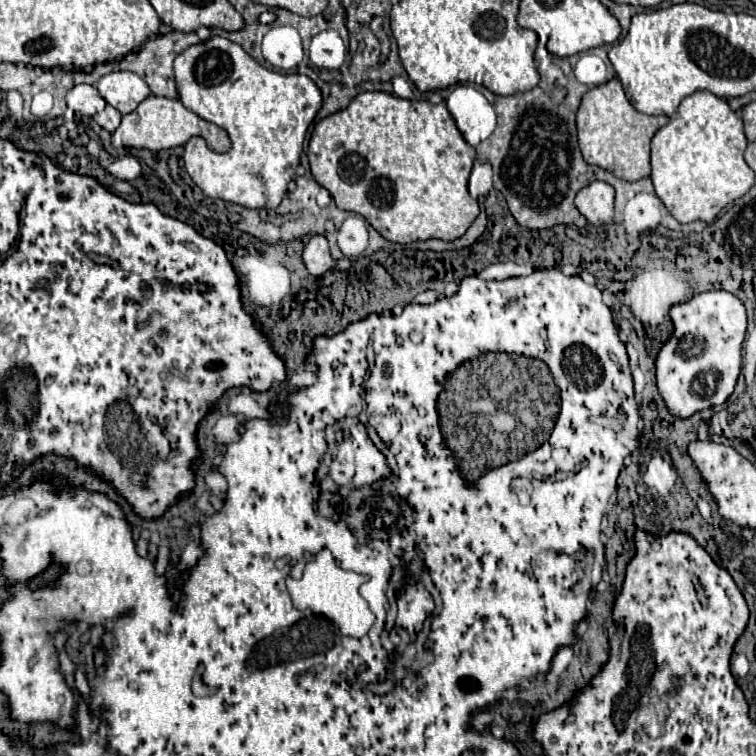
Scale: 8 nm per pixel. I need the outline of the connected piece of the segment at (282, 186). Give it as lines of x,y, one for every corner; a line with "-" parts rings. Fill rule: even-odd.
213,36
211,40
181,52
175,58
175,82
183,106
195,112
199,118
223,126
231,138
231,148
223,154
209,150
203,138
191,138
185,144
183,160
193,182
203,190
205,196
211,198
221,198
245,208
277,208
299,166
305,132
321,108
321,90
317,84
301,74
279,74
267,70
239,44
223,36

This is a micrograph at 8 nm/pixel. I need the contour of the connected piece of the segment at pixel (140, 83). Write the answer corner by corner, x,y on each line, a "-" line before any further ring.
111,72
105,74
99,84
99,94
107,104
117,108
123,116
133,112
149,94
147,82
133,72

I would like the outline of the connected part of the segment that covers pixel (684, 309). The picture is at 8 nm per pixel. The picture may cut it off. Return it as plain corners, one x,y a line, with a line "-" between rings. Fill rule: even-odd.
725,290
701,292
691,300
675,304
669,312
673,334
661,346
657,368
657,390
675,418
689,418
713,404
723,404
735,388
741,372
741,344
747,328
747,314
741,300

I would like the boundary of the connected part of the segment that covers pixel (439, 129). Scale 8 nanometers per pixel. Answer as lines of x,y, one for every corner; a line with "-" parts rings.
361,92
357,94
347,108
319,120
313,128
313,134
311,134
311,140
309,140
309,164
311,164
311,174
313,178
331,192
335,204
339,210
349,210
349,212
357,212
361,214
383,238
391,240
391,242
401,242
401,244
407,244
407,242
415,242
415,240
429,240
429,238
439,238
439,240
455,240
455,238
461,238
469,226
473,224
473,220
477,218
479,214
479,204
477,200
473,200
469,196
469,190
467,190
467,180
469,180
469,174
471,174
471,168
473,168
473,162
475,162
475,148
469,146
461,132
457,130
455,126
455,120
451,118
449,110
447,110
447,104
445,102
439,102
438,104
431,104
426,99
422,100
406,100
403,98
397,98
393,94
387,94
387,92

